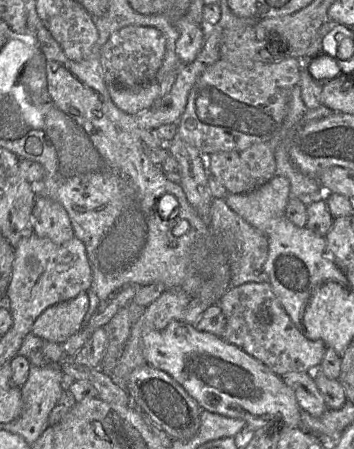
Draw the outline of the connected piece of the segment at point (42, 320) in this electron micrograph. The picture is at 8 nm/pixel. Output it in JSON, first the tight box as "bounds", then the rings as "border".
{"bounds":[31,292,89,344],"border":[[[88,292],[45,309],[34,322],[31,333],[44,341],[62,344],[82,329],[89,309]]]}

